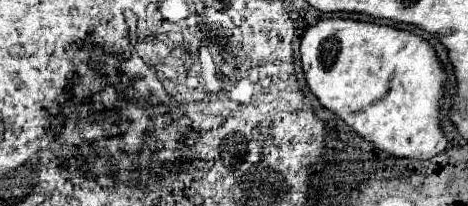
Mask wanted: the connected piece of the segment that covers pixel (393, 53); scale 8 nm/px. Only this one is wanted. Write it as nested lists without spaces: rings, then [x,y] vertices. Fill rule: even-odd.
[[[323,19],[307,29],[301,39],[299,57],[307,87],[319,103],[339,115],[355,133],[377,149],[391,157],[409,159],[431,159],[445,151],[447,139],[439,127],[439,105],[447,75],[435,55],[435,49],[419,35],[353,19]]]

